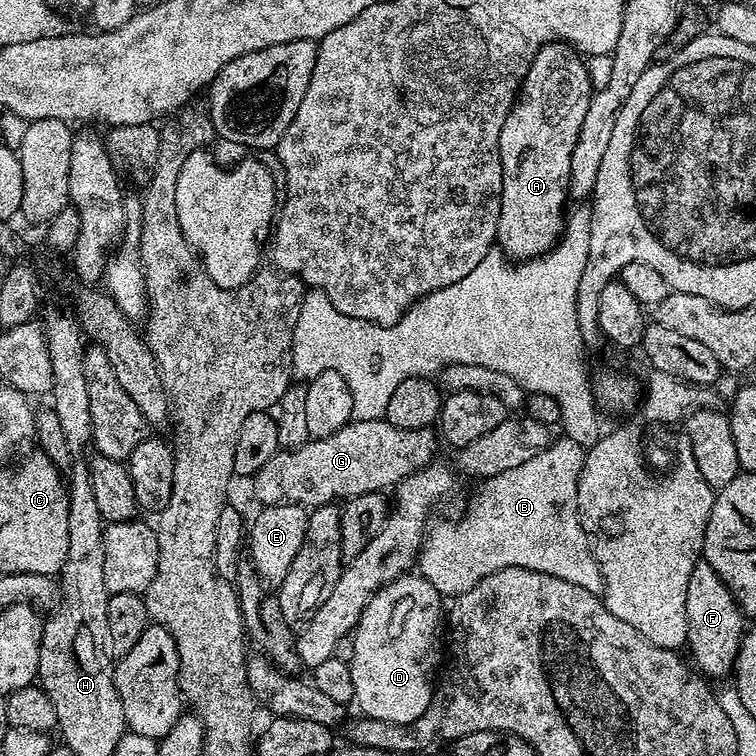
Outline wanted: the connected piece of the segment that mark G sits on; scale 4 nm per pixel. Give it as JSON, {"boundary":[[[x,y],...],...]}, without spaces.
{"boundary":[[[387,418],[383,420],[357,420],[353,419],[342,430],[335,432],[330,438],[322,440],[309,439],[308,443],[300,445],[297,448],[281,450],[274,454],[274,458],[270,458],[270,462],[266,462],[266,466],[262,466],[262,470],[258,470],[255,476],[251,477],[252,492],[261,501],[261,505],[273,508],[274,506],[282,506],[283,504],[302,504],[305,508],[311,510],[320,508],[324,504],[336,504],[337,502],[347,502],[353,500],[356,496],[362,494],[370,494],[371,492],[387,493],[389,490],[395,489],[396,485],[401,484],[406,478],[410,478],[412,474],[426,467],[427,464],[433,463],[437,459],[436,456],[436,440],[438,444],[438,436],[432,428],[399,428],[391,424]]]}

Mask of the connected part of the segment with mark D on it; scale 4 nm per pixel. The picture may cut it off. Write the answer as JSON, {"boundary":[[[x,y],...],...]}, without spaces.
{"boundary":[[[405,574],[399,576],[394,582],[390,582],[386,586],[382,586],[378,589],[370,598],[366,610],[360,615],[360,620],[351,633],[354,644],[354,658],[351,663],[352,677],[354,678],[354,694],[356,695],[354,704],[355,707],[358,706],[361,708],[359,711],[363,713],[363,715],[369,716],[370,718],[378,718],[382,722],[390,722],[391,724],[409,724],[418,718],[422,718],[426,706],[430,706],[430,702],[432,701],[434,681],[438,676],[438,668],[436,672],[436,663],[439,662],[440,656],[436,653],[436,647],[440,644],[440,636],[442,644],[442,612],[440,616],[440,603],[442,603],[440,592],[430,584],[426,577],[419,574]]]}

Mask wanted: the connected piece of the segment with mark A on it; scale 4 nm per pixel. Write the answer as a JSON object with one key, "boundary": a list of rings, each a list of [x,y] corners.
{"boundary":[[[553,42],[542,46],[520,87],[520,94],[512,104],[506,122],[502,122],[502,134],[498,138],[498,150],[502,162],[502,198],[500,217],[496,231],[496,244],[512,262],[535,260],[556,247],[566,231],[564,203],[569,203],[570,170],[574,148],[582,130],[586,112],[590,110],[594,83],[588,73],[585,57],[571,44]]]}

